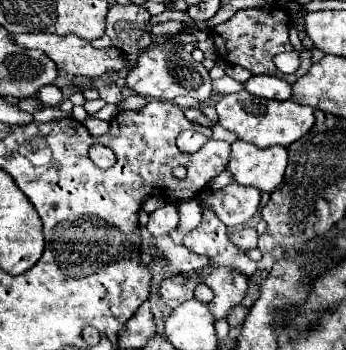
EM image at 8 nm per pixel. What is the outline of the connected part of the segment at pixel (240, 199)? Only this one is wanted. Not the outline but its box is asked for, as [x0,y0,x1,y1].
[200,183,262,227]

